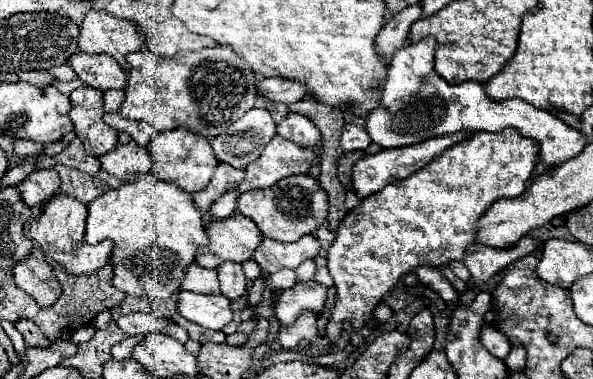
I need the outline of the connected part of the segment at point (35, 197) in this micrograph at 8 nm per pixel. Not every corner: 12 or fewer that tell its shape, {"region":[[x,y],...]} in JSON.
{"region":[[38,169],[18,183],[28,207],[60,191],[54,169]]}

